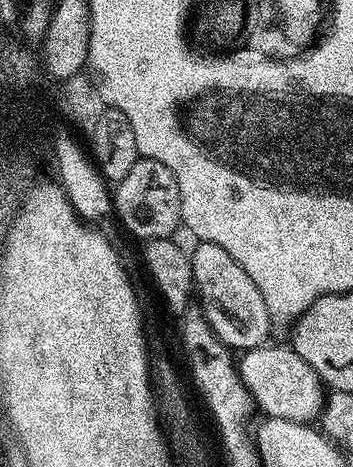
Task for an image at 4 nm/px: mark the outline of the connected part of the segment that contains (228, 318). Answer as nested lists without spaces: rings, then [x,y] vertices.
[[[197,242],[195,246],[190,251],[194,291],[216,336],[236,353],[265,346],[269,342],[268,334],[274,328],[274,321],[266,309],[266,301],[262,301],[258,285],[250,281],[246,269],[242,269],[242,265],[238,265],[238,261],[234,261],[234,257],[222,249],[222,245]]]

